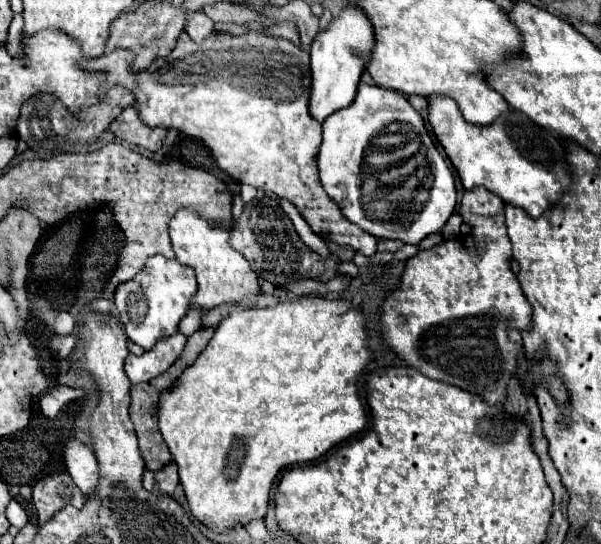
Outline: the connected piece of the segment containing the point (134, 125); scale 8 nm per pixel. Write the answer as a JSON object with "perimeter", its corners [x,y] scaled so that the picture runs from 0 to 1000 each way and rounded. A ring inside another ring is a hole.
{"perimeter":[[[211,197],[188,226],[185,226],[185,244],[195,252],[195,256],[205,256],[205,259],[215,259],[228,270],[238,270],[251,281],[265,278],[268,274],[268,259],[271,252],[278,248],[278,237],[268,237],[268,233],[245,233],[231,222],[228,215],[228,200],[225,197]]]}

